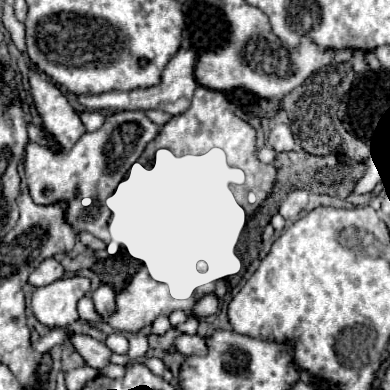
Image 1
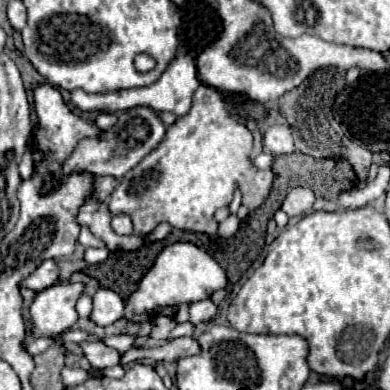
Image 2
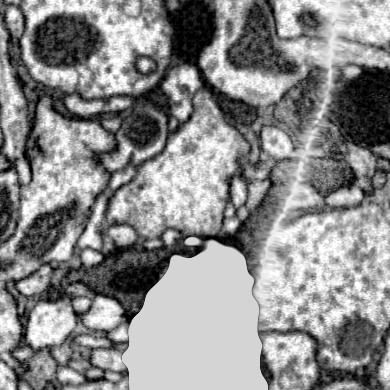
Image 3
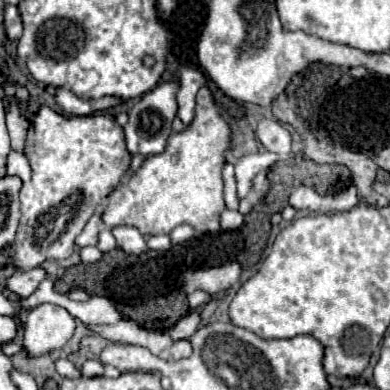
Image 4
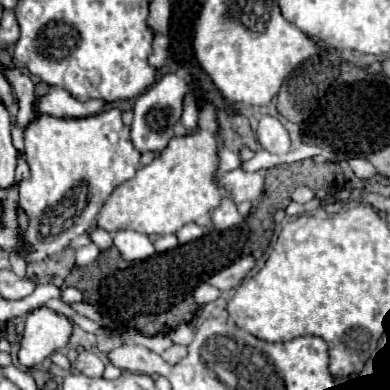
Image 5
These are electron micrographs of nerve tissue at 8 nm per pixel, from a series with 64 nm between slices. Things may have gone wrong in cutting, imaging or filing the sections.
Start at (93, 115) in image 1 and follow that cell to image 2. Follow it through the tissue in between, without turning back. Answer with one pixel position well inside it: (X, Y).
(104, 120)

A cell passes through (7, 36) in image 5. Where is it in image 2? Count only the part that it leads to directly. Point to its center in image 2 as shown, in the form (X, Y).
(16, 11)

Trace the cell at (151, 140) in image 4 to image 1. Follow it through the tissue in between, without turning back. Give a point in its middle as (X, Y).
(84, 178)

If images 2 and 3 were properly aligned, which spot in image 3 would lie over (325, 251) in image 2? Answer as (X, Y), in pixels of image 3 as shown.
(326, 248)

